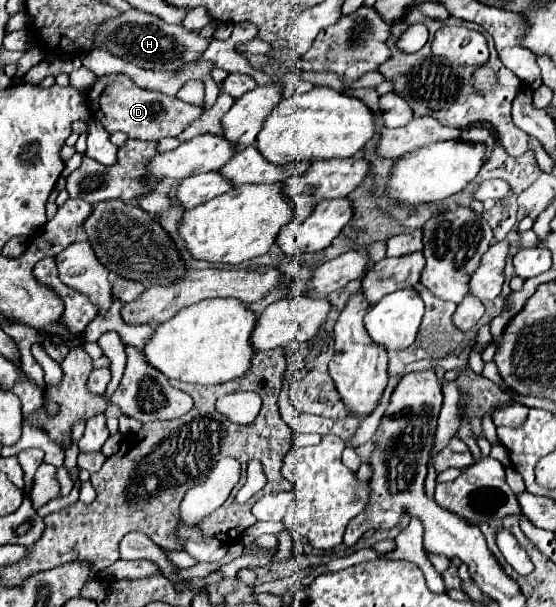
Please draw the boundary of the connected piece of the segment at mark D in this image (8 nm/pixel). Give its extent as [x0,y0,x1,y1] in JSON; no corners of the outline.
[89,74,203,140]

